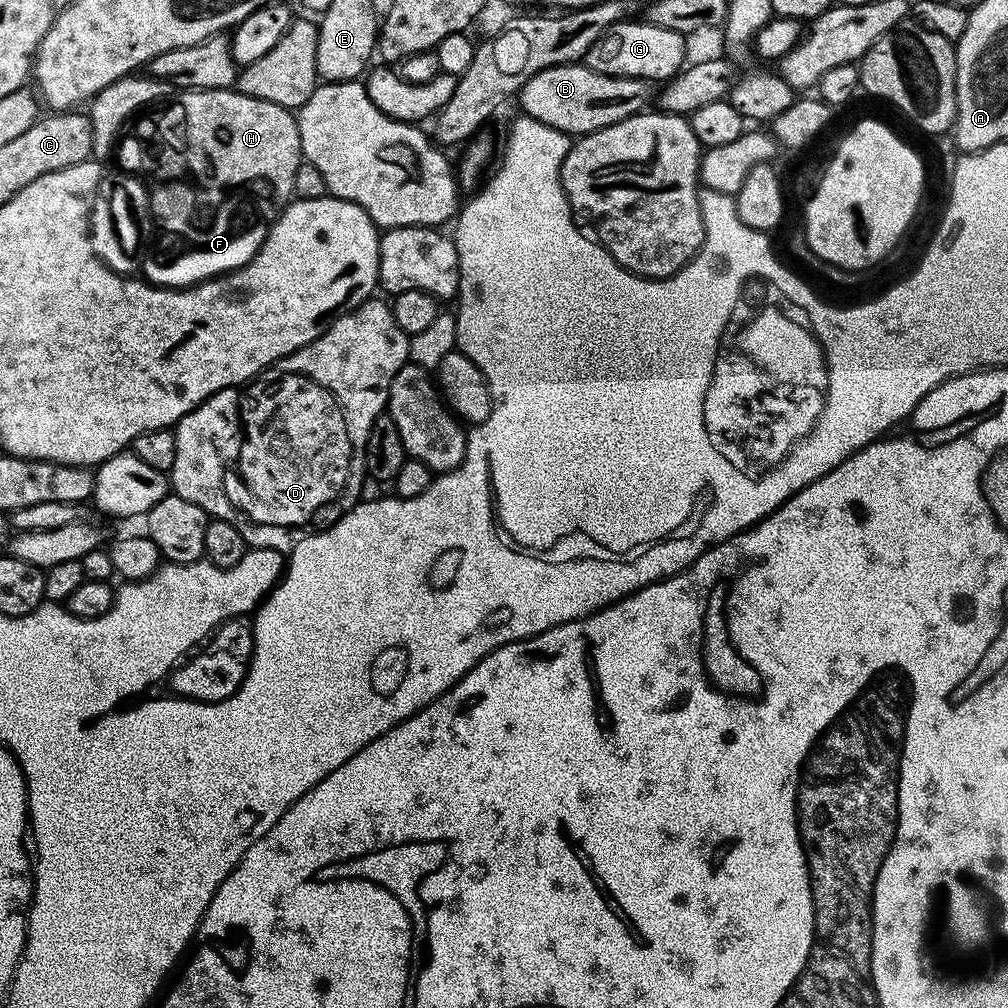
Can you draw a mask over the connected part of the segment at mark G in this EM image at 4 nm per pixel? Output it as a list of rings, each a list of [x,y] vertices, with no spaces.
[[[629,18],[612,24],[594,46],[590,46],[586,63],[590,70],[607,76],[629,76],[635,80],[667,82],[683,69],[686,54],[685,33],[654,26],[640,18]]]

